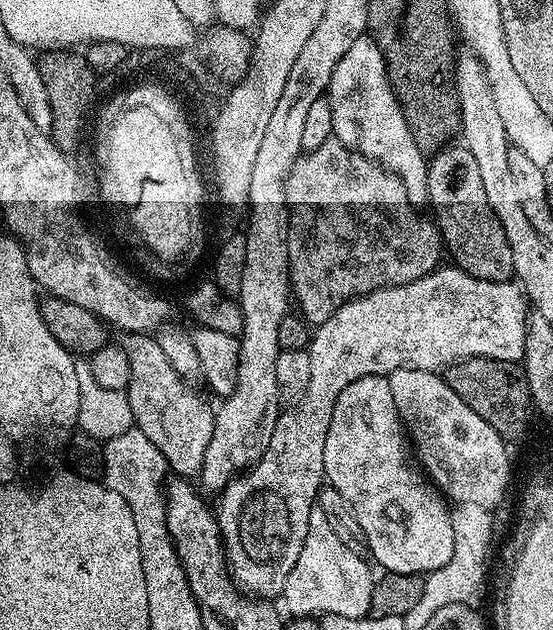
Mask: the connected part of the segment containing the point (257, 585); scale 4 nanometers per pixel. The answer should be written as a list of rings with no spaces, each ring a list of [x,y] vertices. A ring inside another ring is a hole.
[[[440,266],[408,284],[379,288],[342,304],[326,322],[318,325],[310,337],[310,381],[305,398],[290,410],[280,411],[265,454],[218,493],[219,505],[214,505],[213,515],[219,522],[219,535],[229,557],[232,581],[244,593],[259,598],[275,598],[282,593],[290,568],[297,566],[297,557],[305,546],[309,518],[316,507],[319,490],[325,484],[323,459],[329,418],[333,418],[337,394],[341,394],[349,382],[357,382],[357,378],[366,376],[387,377],[398,368],[420,368],[434,372],[446,369],[448,364],[456,364],[458,360],[468,360],[470,356],[522,361],[528,315],[529,301],[518,283],[506,280],[489,282],[473,278],[454,266]]]

